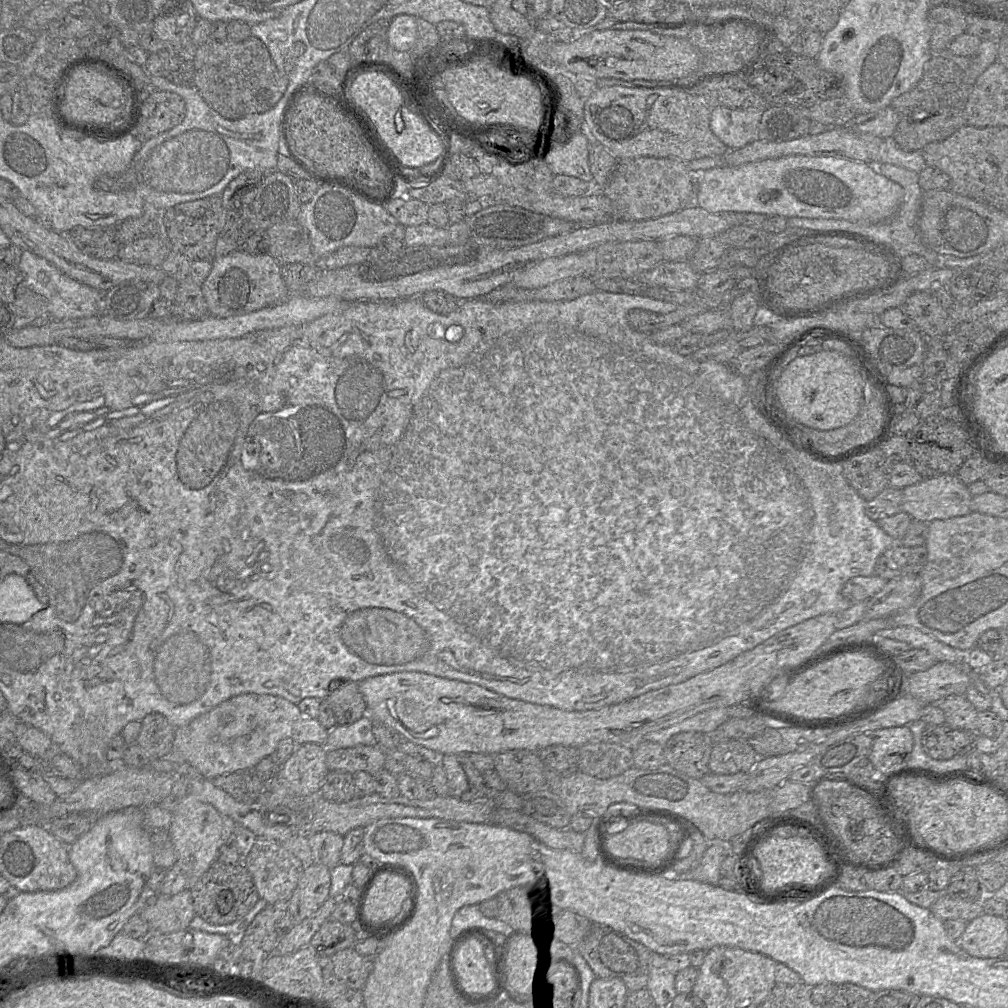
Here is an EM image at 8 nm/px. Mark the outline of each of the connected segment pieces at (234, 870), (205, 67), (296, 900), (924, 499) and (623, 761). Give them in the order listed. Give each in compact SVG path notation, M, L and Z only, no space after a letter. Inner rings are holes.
M216 860L197 882L189 884L187 888L191 892L196 915L216 925L231 924L239 920L259 900L254 881L242 861L228 864Z
M252 35L240 42L211 38L197 46L192 62L194 86L203 99L227 119L240 119L272 109L288 87L287 76L277 69L266 45Z
M306 863L296 888L287 901L287 910L301 922L316 912L329 897L330 869L317 863Z
M942 474L936 477L922 479L920 482L905 487L903 490L902 511L909 514L913 520L930 523L934 520L946 520L965 516L972 512L973 496L956 474Z
M591 742L579 747L580 771L607 779L633 767L633 749L608 742Z

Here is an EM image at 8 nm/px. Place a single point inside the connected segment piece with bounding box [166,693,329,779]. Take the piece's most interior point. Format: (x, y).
(237, 734)

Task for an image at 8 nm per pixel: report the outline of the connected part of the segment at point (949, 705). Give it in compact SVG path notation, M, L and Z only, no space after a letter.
M948 695L937 704L945 713L946 724L953 728L975 732L977 709L965 695Z

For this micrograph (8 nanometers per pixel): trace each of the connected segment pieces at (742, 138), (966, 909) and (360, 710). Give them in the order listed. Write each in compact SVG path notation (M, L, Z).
M718 106L711 109L710 128L729 149L739 149L757 139L763 111Z
M946 894L929 908L941 920L958 919L969 922L983 913L981 901L967 901Z
M342 681L325 701L333 711L337 725L352 724L367 714L366 702L357 682Z

